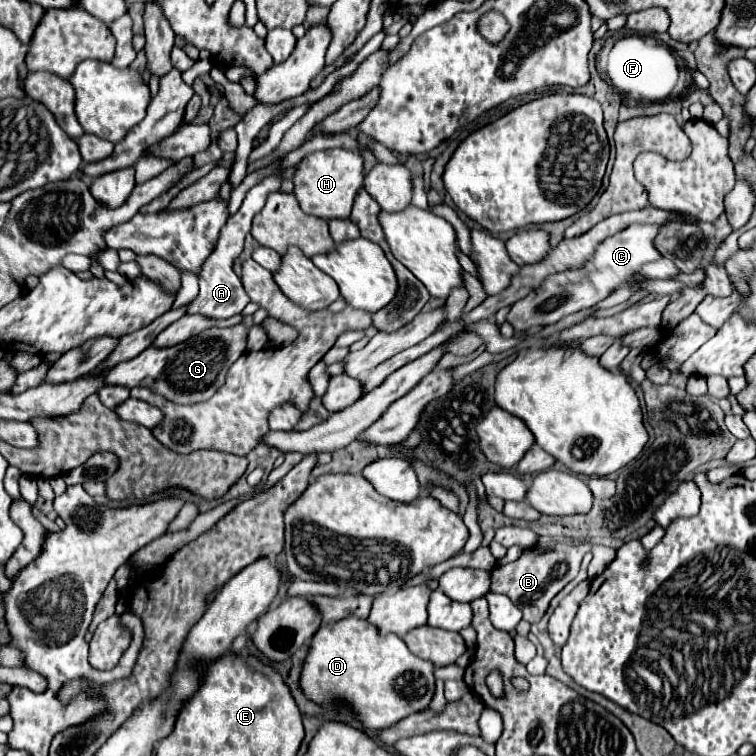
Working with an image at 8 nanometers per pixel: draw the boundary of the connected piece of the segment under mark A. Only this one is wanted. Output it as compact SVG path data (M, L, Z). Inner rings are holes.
M272 176L272 178L264 178L262 182L258 182L254 188L250 188L246 192L246 198L240 206L240 210L236 214L230 216L228 224L224 226L222 234L220 234L220 240L218 240L218 246L216 250L210 254L210 258L204 262L202 266L202 272L198 276L198 284L200 284L200 292L198 296L186 306L186 314L202 314L206 318L214 318L214 320L220 320L220 318L230 318L230 316L236 316L244 310L244 306L250 302L250 296L246 294L240 278L234 274L232 266L234 266L234 260L240 256L240 252L244 250L244 236L250 232L250 224L252 224L252 218L256 212L262 210L264 206L264 200L270 192L276 192L278 190L278 182L280 178Z

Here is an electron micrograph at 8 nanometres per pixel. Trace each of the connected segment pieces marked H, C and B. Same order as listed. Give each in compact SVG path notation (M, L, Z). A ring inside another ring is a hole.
M344 148L312 152L294 166L292 182L294 182L294 196L306 214L312 214L324 220L348 218L354 198L358 190L364 186L362 156L358 152L344 150Z
M638 224L638 226L628 226L626 230L606 238L602 242L602 246L598 246L594 258L590 258L580 270L566 270L566 272L552 274L552 276L546 278L546 282L542 282L540 288L532 290L526 298L518 300L510 308L510 312L506 316L506 322L510 322L516 332L524 332L532 326L556 324L558 320L562 320L568 314L574 314L578 310L596 306L614 288L618 288L628 278L632 278L644 264L660 260L660 254L654 246L654 238L658 236L660 228L662 226L642 226L642 224Z
M556 544L550 550L538 552L538 548L524 550L516 562L506 566L496 566L492 572L490 592L506 594L524 614L524 620L530 624L540 622L546 614L550 600L572 580L580 570L582 556L588 552L588 546L570 546L570 544Z

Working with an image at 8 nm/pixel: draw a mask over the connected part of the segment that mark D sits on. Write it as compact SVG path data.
M344 618L322 624L314 634L302 664L300 688L314 704L326 710L346 706L364 728L382 730L428 708L434 694L434 666L414 656L396 634L380 636L368 620Z

